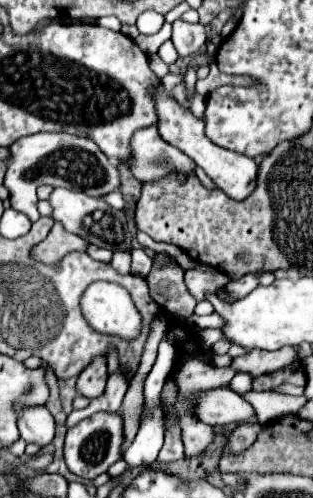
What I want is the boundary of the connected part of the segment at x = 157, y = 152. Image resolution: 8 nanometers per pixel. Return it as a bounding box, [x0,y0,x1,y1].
[131,127,195,181]

